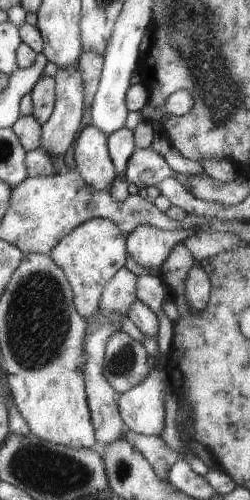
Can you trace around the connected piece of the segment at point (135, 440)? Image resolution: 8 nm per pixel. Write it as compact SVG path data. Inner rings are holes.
M128 429L121 434L124 440L128 440L153 468L158 480L166 484L170 466L180 458L180 452L174 452L159 436L138 434Z

